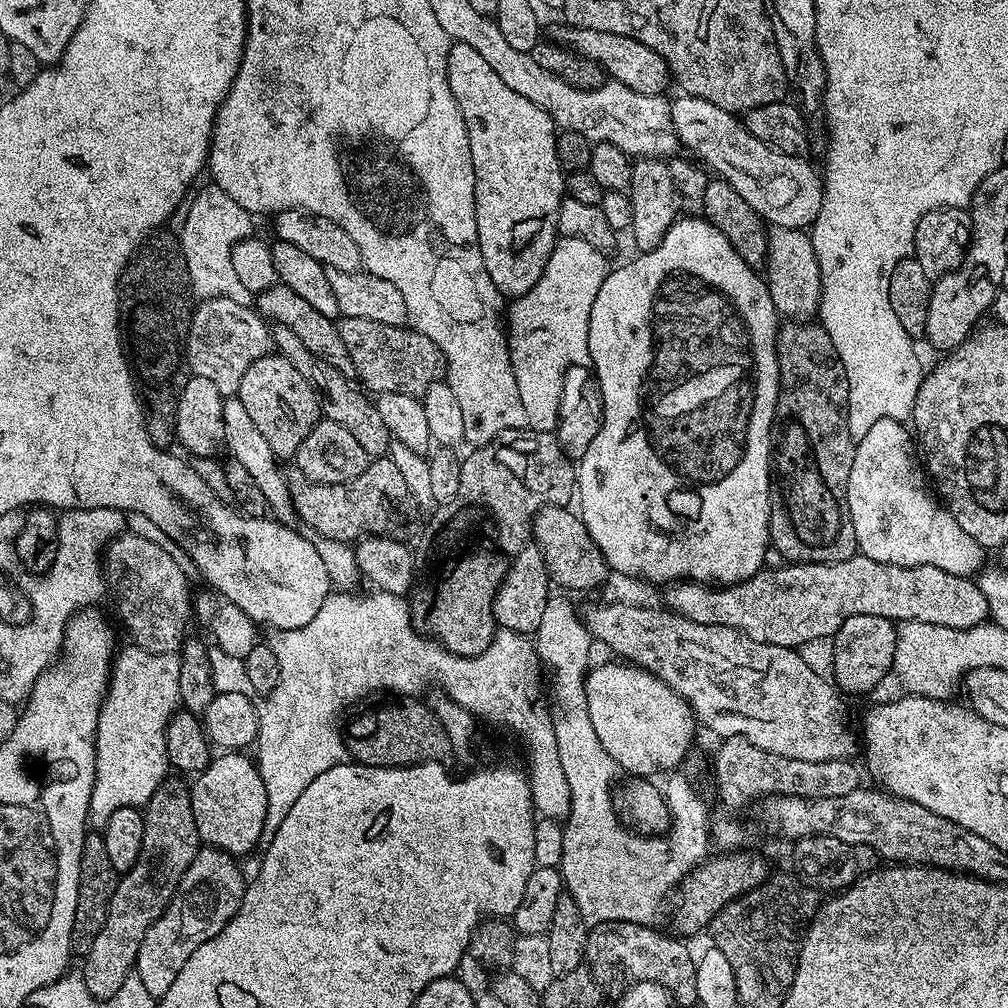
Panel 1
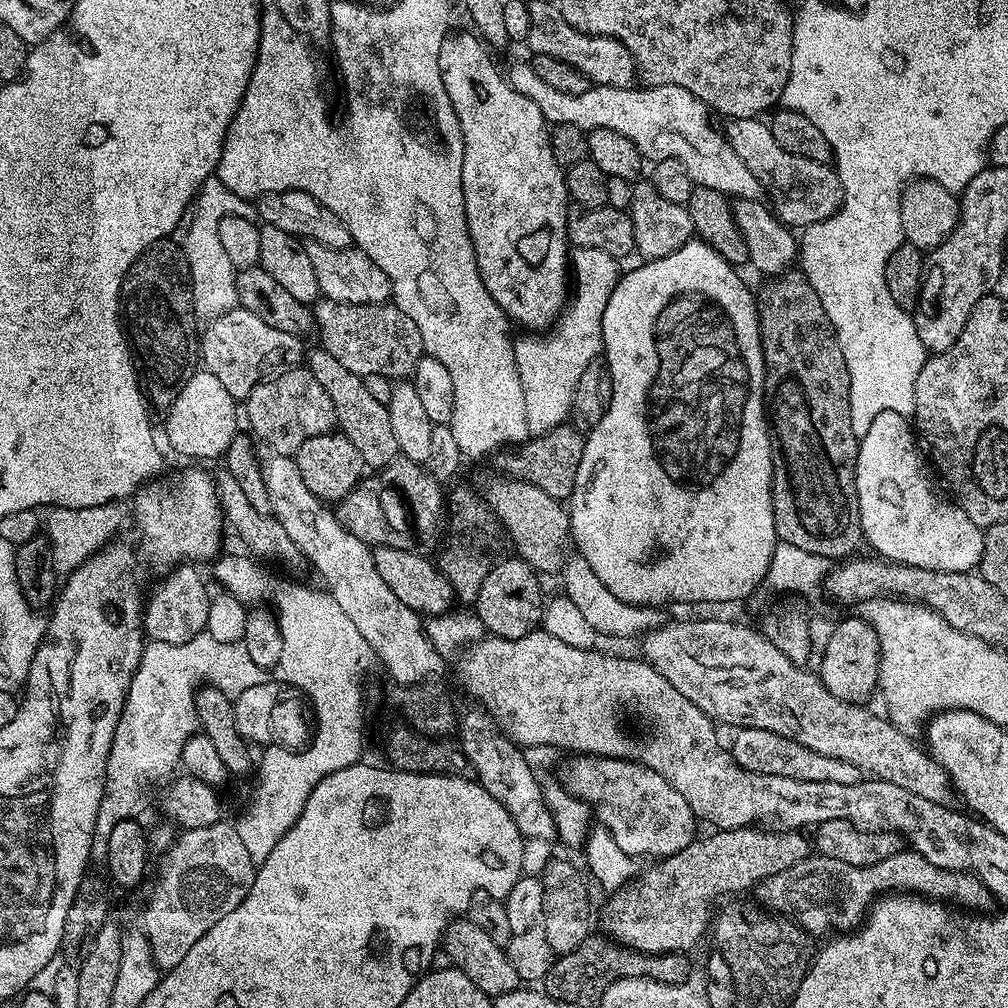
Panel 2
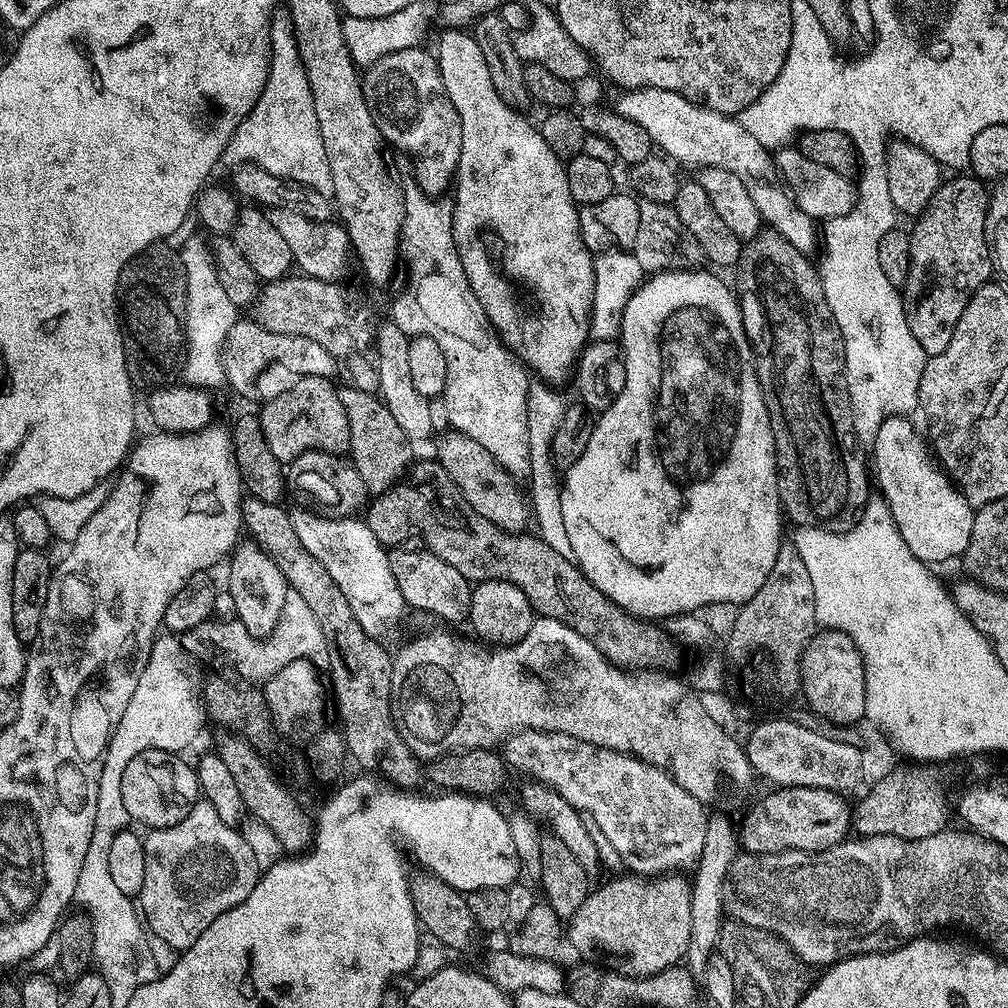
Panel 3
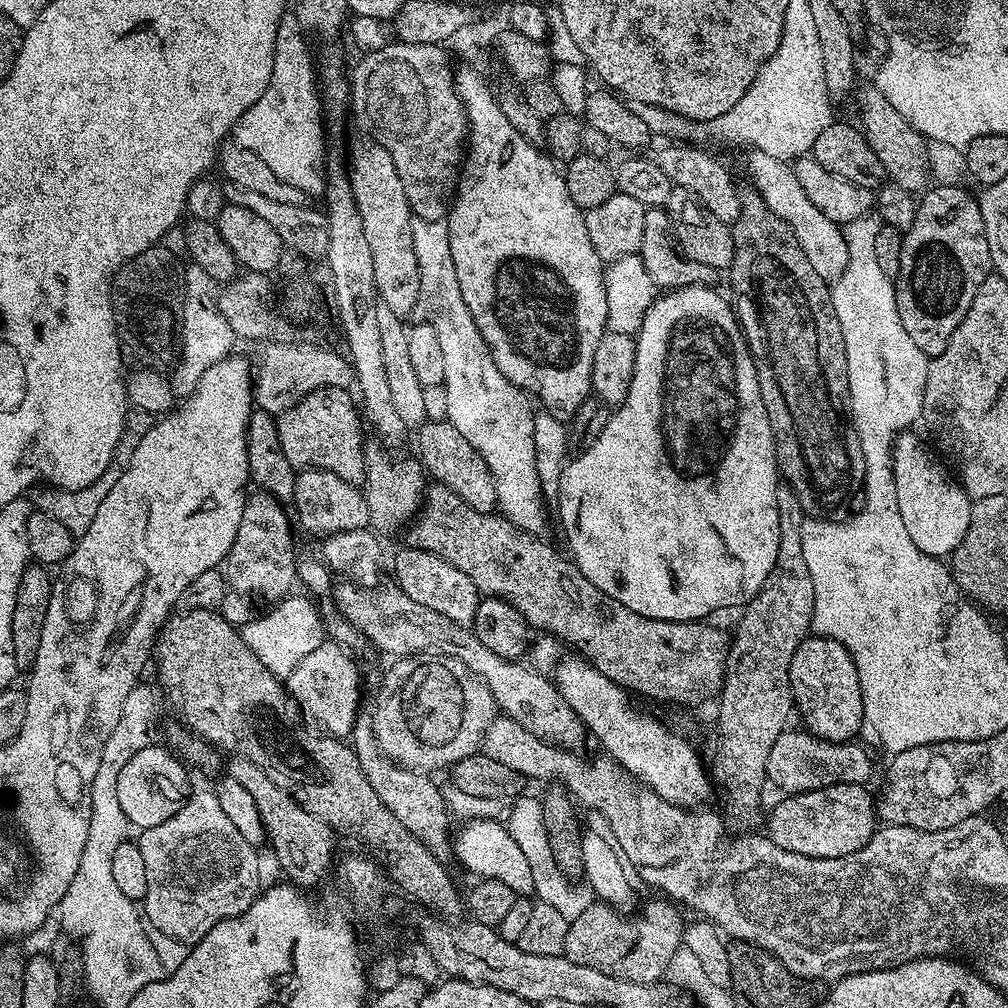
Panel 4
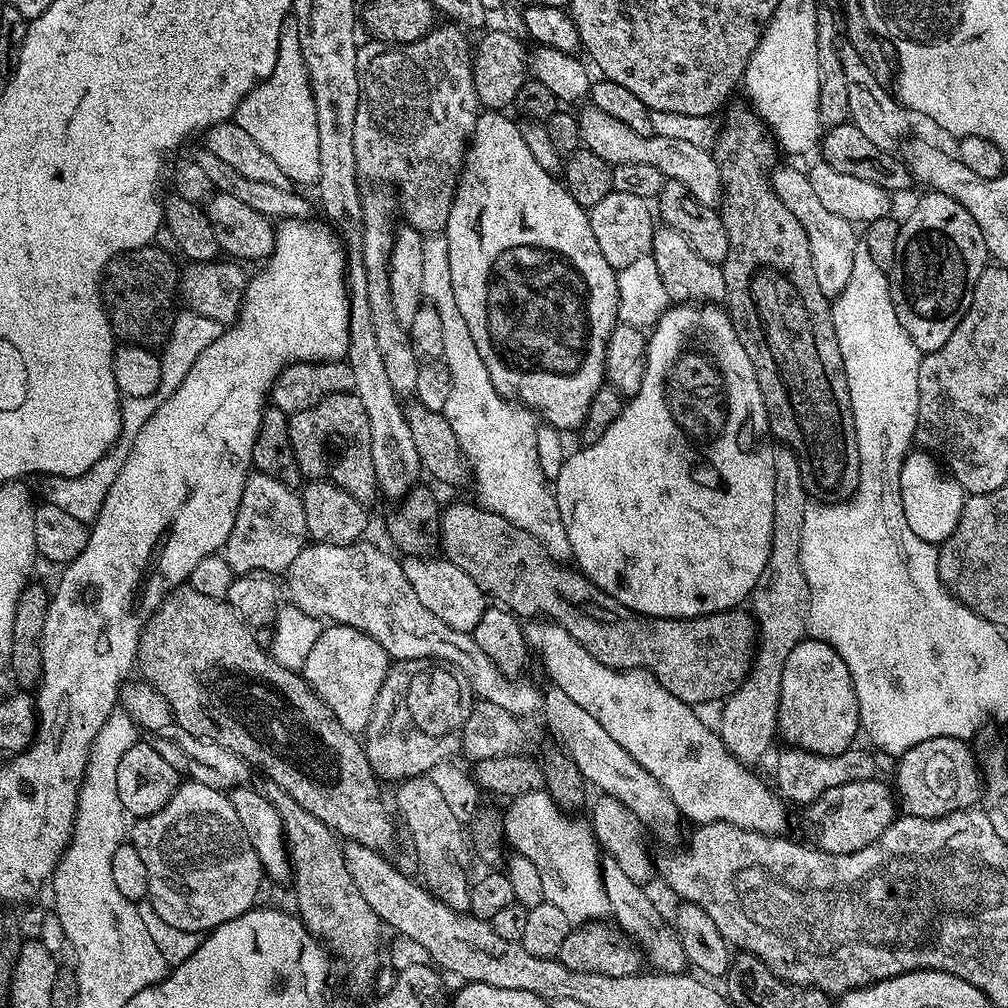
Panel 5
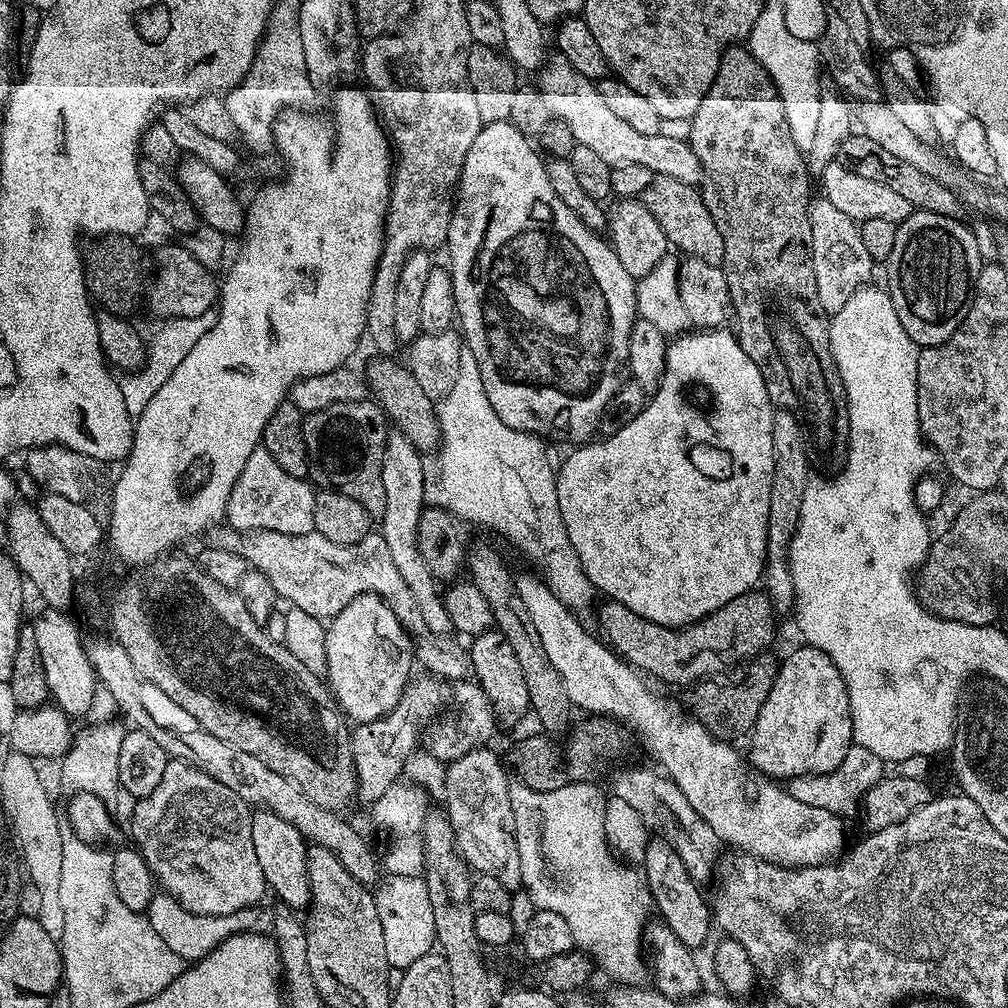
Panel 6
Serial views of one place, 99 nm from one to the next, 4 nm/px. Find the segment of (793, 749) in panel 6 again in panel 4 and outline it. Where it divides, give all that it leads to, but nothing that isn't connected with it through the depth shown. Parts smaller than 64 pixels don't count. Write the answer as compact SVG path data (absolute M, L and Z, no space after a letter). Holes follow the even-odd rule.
M809 635L794 650L794 658L790 662L790 686L792 687L792 703L795 711L804 715L803 727L813 736L819 736L821 740L832 740L836 744L842 744L853 739L852 736L859 730L860 724L865 723L864 707L862 706L862 686L858 682L858 670L854 666L854 658L842 646L842 642L831 640L825 636Z

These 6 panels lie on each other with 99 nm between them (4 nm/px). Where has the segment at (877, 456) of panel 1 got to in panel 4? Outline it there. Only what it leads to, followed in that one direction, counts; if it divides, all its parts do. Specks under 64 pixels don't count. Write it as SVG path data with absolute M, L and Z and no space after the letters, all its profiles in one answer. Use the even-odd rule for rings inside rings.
M905 430L892 442L892 473L894 474L894 490L898 494L898 510L902 514L902 523L906 526L906 534L910 534L910 538L914 538L914 546L918 546L918 550L922 550L926 554L944 558L959 546L962 538L966 538L966 530L972 521L973 501L950 475L949 469L941 463L937 453L931 447L928 449L914 433L915 431Z

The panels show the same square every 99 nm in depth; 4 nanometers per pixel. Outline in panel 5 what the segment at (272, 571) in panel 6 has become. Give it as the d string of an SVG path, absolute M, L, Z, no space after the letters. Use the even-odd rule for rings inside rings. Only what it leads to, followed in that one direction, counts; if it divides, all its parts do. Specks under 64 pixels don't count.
M315 542L309 543L298 554L298 558L294 558L292 565L286 570L286 577L288 576L288 590L286 592L292 595L291 603L301 608L306 614L315 616L321 622L331 622L335 624L345 624L347 627L356 627L358 631L364 631L370 637L379 642L393 661L397 660L438 660L441 661L463 674L468 680L468 685L471 686L473 693L480 700L486 702L494 702L494 706L498 706L504 712L510 712L513 716L523 717L523 712L528 712L536 704L536 692L532 688L515 688L513 681L507 676L503 676L500 671L494 666L494 662L486 654L482 654L482 649L479 648L478 642L474 642L474 638L467 632L459 632L453 627L448 626L446 622L442 622L441 618L432 614L430 610L422 606L422 602L418 600L418 595L414 594L414 586L410 586L410 582L406 582L406 574L404 573L404 565L399 559L395 560L388 552L383 552L380 548L375 548L372 544L364 544L365 542L357 542L355 544L347 544L346 546L330 546L329 544L318 544Z

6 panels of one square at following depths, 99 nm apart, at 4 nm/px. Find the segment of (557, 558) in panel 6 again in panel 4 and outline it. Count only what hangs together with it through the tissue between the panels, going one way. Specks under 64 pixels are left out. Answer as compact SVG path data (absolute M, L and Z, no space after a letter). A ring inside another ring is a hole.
M416 218L412 221L412 233L414 234L414 254L418 254L418 274L420 275L420 297L416 303L416 312L423 323L432 324L434 330L438 330L438 342L442 346L442 358L446 361L443 388L446 390L447 397L447 423L452 424L454 430L458 430L458 434L462 434L462 438L466 438L466 442L470 442L470 446L474 446L474 450L478 450L478 454L482 454L490 474L496 479L496 502L499 511L508 517L509 522L514 526L518 526L523 532L529 532L531 536L543 537L545 535L544 531L548 528L548 512L544 509L546 501L542 494L542 486L538 482L538 466L534 466L534 407L532 408L531 402L528 401L529 393L520 385L510 382L510 378L506 378L506 374L502 374L502 370L498 370L498 366L490 354L490 346L486 346L486 338L482 338L470 310L466 306L466 302L462 300L462 289L458 286L458 270L454 270L454 254L450 254L447 223L439 220Z

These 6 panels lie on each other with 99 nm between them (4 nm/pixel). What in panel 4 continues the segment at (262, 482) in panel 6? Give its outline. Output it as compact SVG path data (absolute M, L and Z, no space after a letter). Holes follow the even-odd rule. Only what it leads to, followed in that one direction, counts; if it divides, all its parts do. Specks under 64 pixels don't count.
M256 490L245 499L244 501L244 509L242 510L242 522L238 522L238 534L234 538L234 546L230 546L230 550L228 551L228 556L224 559L222 565L222 571L226 577L226 584L229 589L232 589L236 592L242 592L248 597L256 597L265 596L266 599L270 600L269 602L279 601L281 598L286 597L293 591L292 584L295 585L297 583L296 578L296 561L298 559L298 553L296 553L296 548L292 545L292 524L293 521L290 519L288 521L288 516L284 513L285 505L281 503L281 501L277 500L275 496L271 496L268 492L263 490Z

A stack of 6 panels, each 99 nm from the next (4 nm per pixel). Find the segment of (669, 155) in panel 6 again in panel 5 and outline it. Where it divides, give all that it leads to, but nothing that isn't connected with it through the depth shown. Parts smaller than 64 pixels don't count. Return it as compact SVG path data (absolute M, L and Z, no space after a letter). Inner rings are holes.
M593 106L586 107L584 113L579 113L580 139L583 147L590 149L598 158L610 165L625 164L626 162L642 162L646 166L658 166L661 174L669 180L682 182L706 206L716 208L720 203L720 171L716 165L716 157L707 148L699 148L693 143L681 139L664 138L660 136L643 136L618 118L610 118L602 110Z

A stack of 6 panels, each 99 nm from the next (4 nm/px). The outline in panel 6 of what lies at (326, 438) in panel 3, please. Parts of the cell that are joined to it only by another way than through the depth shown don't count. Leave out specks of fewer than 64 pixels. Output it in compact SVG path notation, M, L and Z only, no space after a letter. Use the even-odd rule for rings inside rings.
M369 398L362 402L338 402L326 410L309 412L304 418L304 437L308 451L308 470L311 479L324 490L331 489L336 480L336 468L352 468L338 484L339 491L344 492L354 502L362 502L368 515L379 518L386 510L386 489L382 486L382 458L386 450L386 442L390 431L390 421L384 415L383 408L375 400Z

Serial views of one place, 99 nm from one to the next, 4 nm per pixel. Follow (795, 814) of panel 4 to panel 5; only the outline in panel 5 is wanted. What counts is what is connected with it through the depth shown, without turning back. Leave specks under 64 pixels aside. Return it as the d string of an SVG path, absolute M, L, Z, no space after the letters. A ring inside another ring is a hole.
M880 778L846 782L822 793L811 805L810 812L816 815L816 824L820 827L819 843L823 851L854 854L854 850L870 846L870 842L877 840L898 819L898 797Z

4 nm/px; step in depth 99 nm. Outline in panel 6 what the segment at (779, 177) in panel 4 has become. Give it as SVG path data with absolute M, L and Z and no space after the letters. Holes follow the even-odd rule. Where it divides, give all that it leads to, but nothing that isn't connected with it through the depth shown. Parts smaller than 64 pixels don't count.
M823 198L813 199L808 205L810 234L812 235L812 261L814 262L814 282L818 286L818 302L822 302L825 313L842 310L846 302L860 288L869 283L874 261L862 242L860 225L846 218L834 202Z

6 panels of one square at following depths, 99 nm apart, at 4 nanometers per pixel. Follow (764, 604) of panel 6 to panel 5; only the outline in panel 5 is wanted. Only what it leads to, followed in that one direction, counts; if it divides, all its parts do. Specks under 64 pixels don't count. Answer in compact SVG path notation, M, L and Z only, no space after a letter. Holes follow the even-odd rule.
M452 504L443 509L440 517L440 538L442 543L442 552L447 560L464 570L484 591L486 597L493 601L499 602L503 607L507 608L513 616L517 618L525 618L524 616L536 616L541 612L541 617L549 618L557 624L561 624L563 628L579 642L590 654L594 654L594 658L598 658L598 662L602 662L611 668L646 668L654 674L654 678L658 678L658 682L662 682L662 686L666 686L666 690L670 690L670 694L674 694L674 698L678 698L682 702L693 706L701 706L700 704L708 704L711 700L717 702L723 701L732 695L734 690L738 690L740 683L748 677L748 672L752 668L754 653L758 643L758 629L756 621L748 610L729 610L727 612L712 612L709 616L697 616L694 620L671 620L670 618L658 618L657 616L642 616L640 613L630 610L626 606L622 606L622 602L618 602L610 594L606 594L600 587L593 584L583 572L575 567L569 566L567 563L555 560L550 553L540 545L531 536L526 534L526 530L518 530L518 526L514 526L514 522L510 522L506 518L502 518L498 514L494 514L489 508L472 504Z

